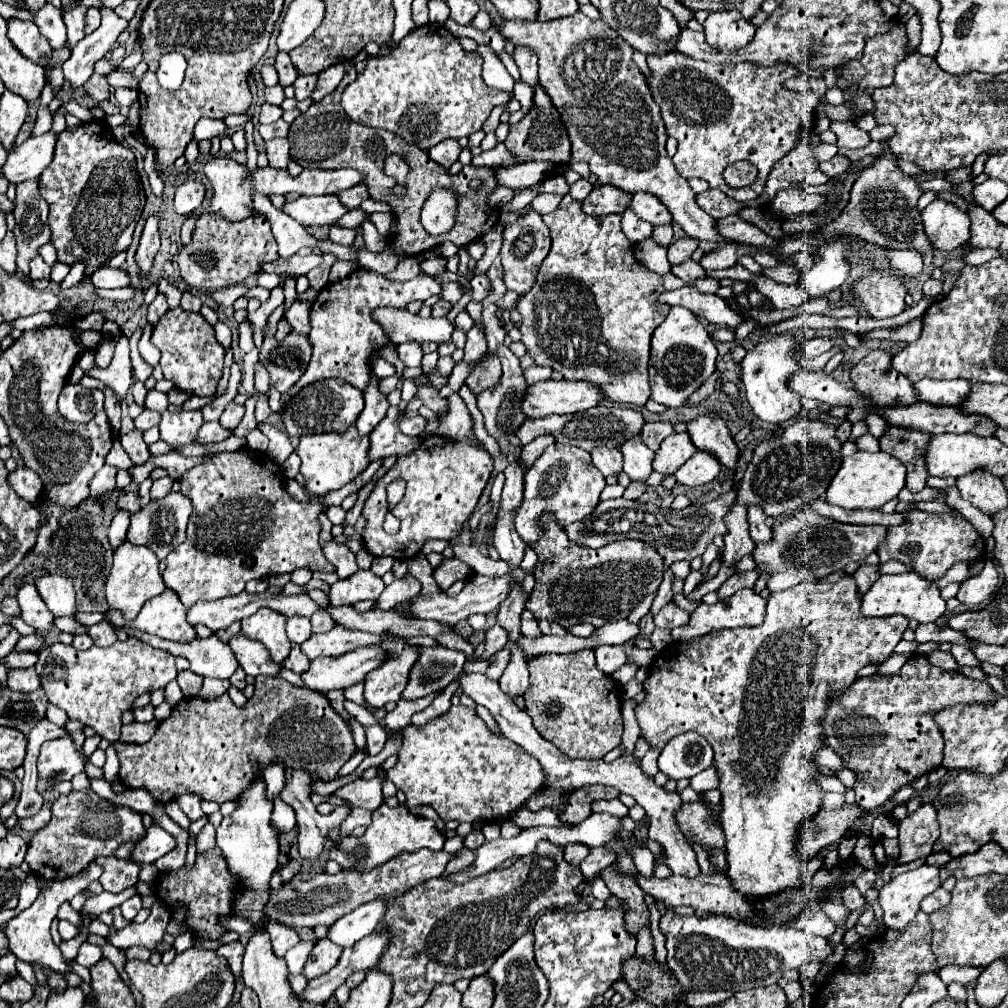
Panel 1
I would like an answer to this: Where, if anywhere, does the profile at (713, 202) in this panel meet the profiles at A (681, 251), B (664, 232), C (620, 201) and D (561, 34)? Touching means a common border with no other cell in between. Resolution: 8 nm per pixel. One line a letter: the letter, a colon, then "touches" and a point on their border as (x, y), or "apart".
A: apart
B: apart
C: apart
D: touches (704, 209)

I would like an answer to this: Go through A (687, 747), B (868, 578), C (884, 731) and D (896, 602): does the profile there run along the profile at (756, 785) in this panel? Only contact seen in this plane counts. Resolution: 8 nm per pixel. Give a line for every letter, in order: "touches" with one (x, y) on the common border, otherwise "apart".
A: touches (697, 733)
B: touches (856, 585)
C: touches (826, 711)
D: touches (879, 616)

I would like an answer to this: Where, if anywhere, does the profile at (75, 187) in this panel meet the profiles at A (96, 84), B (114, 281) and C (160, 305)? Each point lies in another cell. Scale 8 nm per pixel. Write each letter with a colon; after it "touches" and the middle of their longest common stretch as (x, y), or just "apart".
A: apart
B: touches (97, 269)
C: apart

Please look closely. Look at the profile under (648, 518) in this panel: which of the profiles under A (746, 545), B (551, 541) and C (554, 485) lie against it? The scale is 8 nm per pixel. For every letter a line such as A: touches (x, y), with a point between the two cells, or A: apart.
A: touches (724, 517)
B: touches (614, 541)
C: touches (584, 517)

